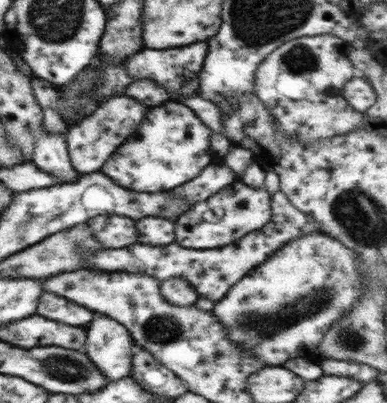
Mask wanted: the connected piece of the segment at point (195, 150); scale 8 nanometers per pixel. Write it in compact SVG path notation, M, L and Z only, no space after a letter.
M169 99L160 106L151 107L139 129L127 137L123 145L119 145L100 172L107 174L117 185L141 193L173 189L185 181L191 181L212 164L216 155L210 145L211 133L213 131L190 107Z

